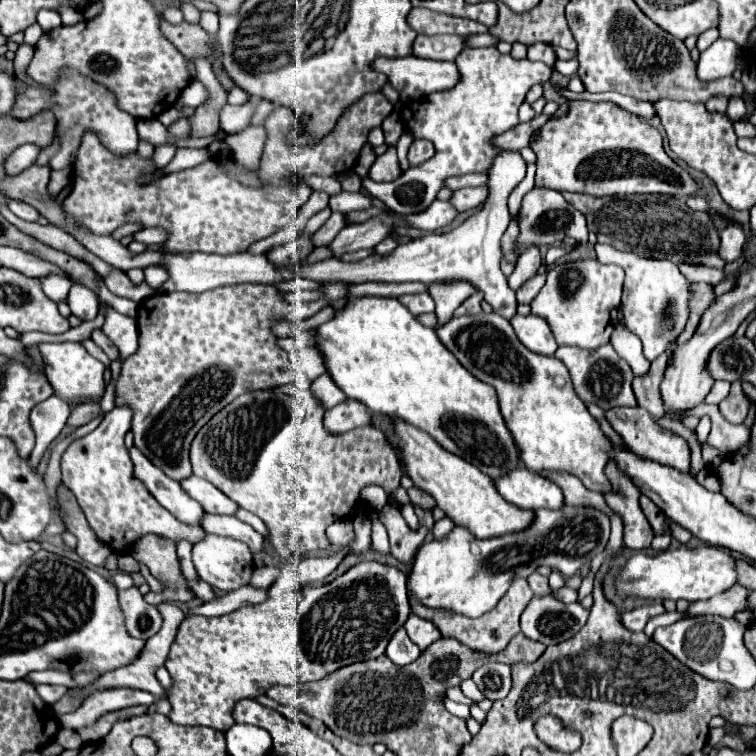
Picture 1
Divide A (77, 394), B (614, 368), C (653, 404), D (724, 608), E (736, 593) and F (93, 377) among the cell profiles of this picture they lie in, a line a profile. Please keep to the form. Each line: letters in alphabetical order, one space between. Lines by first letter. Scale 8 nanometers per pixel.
A F
B
C
D E

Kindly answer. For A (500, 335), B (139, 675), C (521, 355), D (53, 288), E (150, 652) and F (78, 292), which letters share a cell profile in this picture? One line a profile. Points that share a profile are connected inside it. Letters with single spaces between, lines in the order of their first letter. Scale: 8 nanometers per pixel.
A C
B E
D
F

